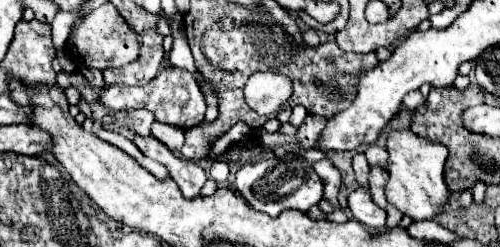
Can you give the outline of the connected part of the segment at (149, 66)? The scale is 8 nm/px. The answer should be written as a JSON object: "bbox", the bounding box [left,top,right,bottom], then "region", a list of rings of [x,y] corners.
{"bbox":[104,30,164,86],"region":[[[156,30],[140,32],[140,56],[138,60],[126,64],[124,68],[108,68],[104,70],[106,84],[128,84],[128,86],[142,86],[148,84],[160,70],[160,62],[164,58],[162,36]]]}

